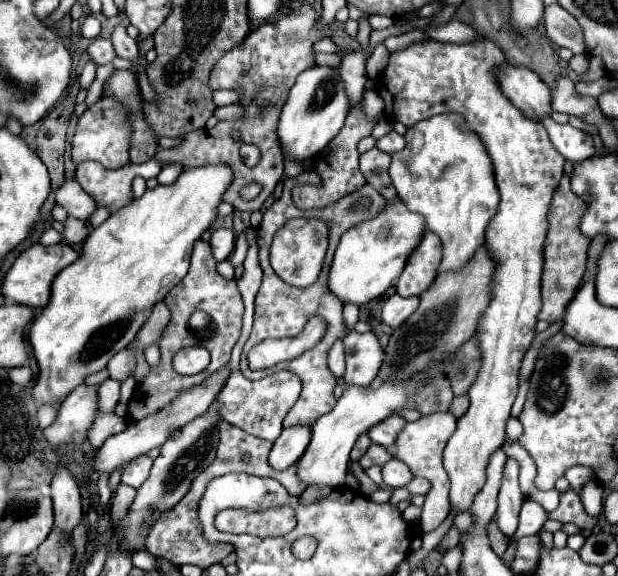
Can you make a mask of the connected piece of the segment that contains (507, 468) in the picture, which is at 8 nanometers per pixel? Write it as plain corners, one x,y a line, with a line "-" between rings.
508,458
504,464
504,478
496,508
496,524
506,536
512,536
516,532
520,506
524,502
524,494
518,486
518,472
520,472
518,462
514,458

